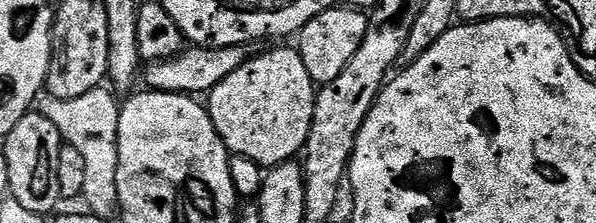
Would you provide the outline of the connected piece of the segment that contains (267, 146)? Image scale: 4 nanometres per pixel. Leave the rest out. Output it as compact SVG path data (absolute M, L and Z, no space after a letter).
M281 47L278 51L265 51L262 55L254 54L231 77L227 77L217 88L208 92L207 106L209 116L219 133L221 140L233 155L251 157L263 169L278 167L300 156L305 149L305 142L313 120L313 100L315 84L307 65L303 65L300 50Z

